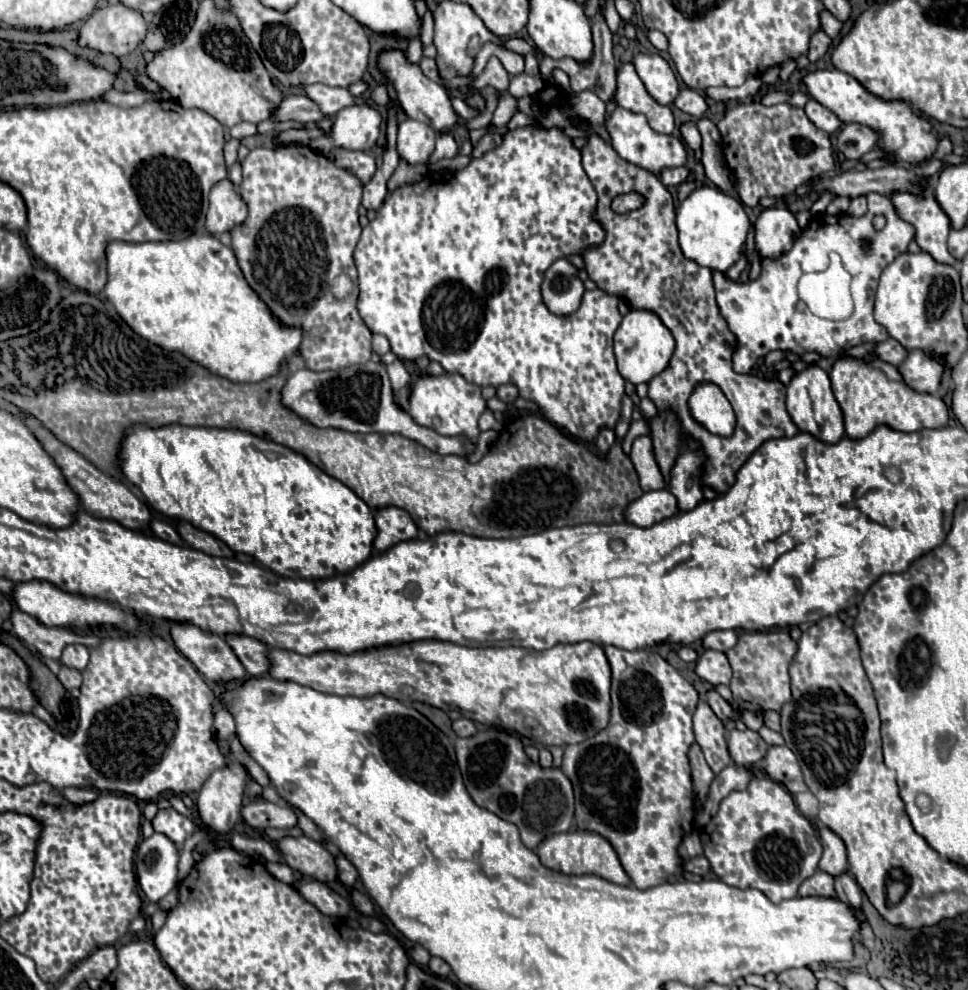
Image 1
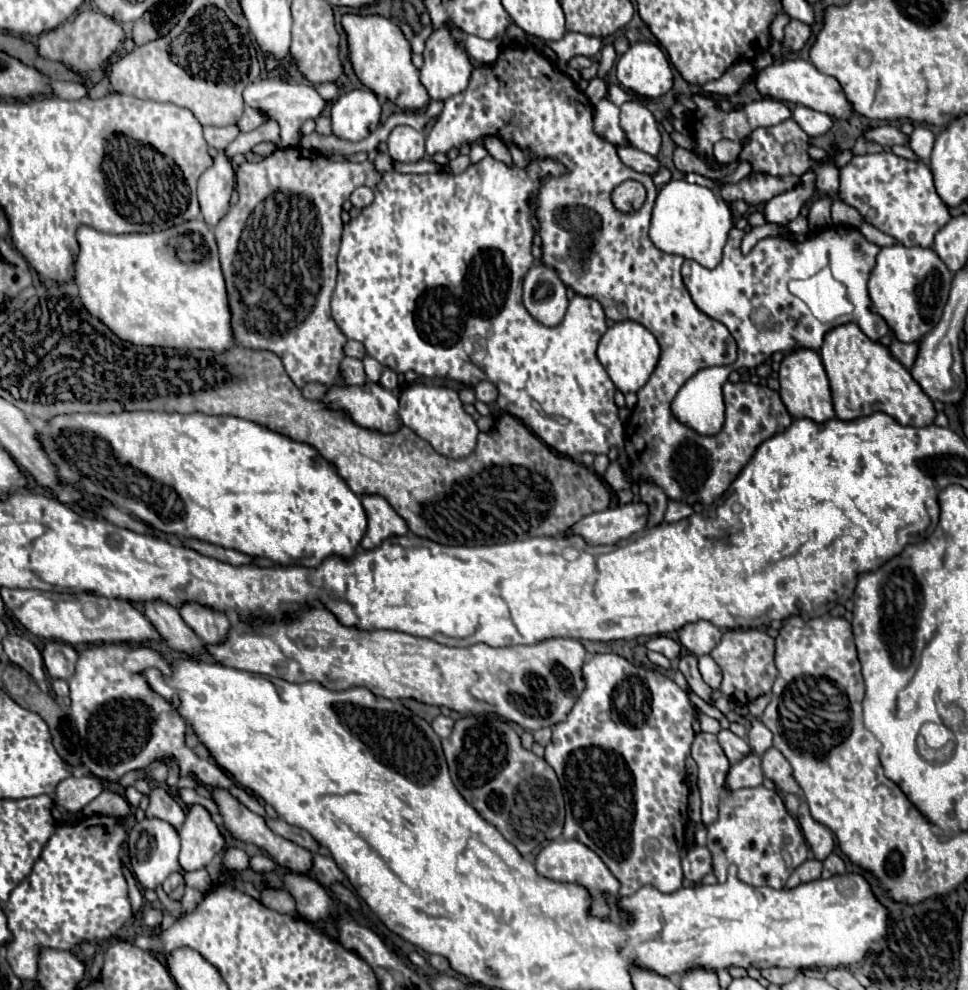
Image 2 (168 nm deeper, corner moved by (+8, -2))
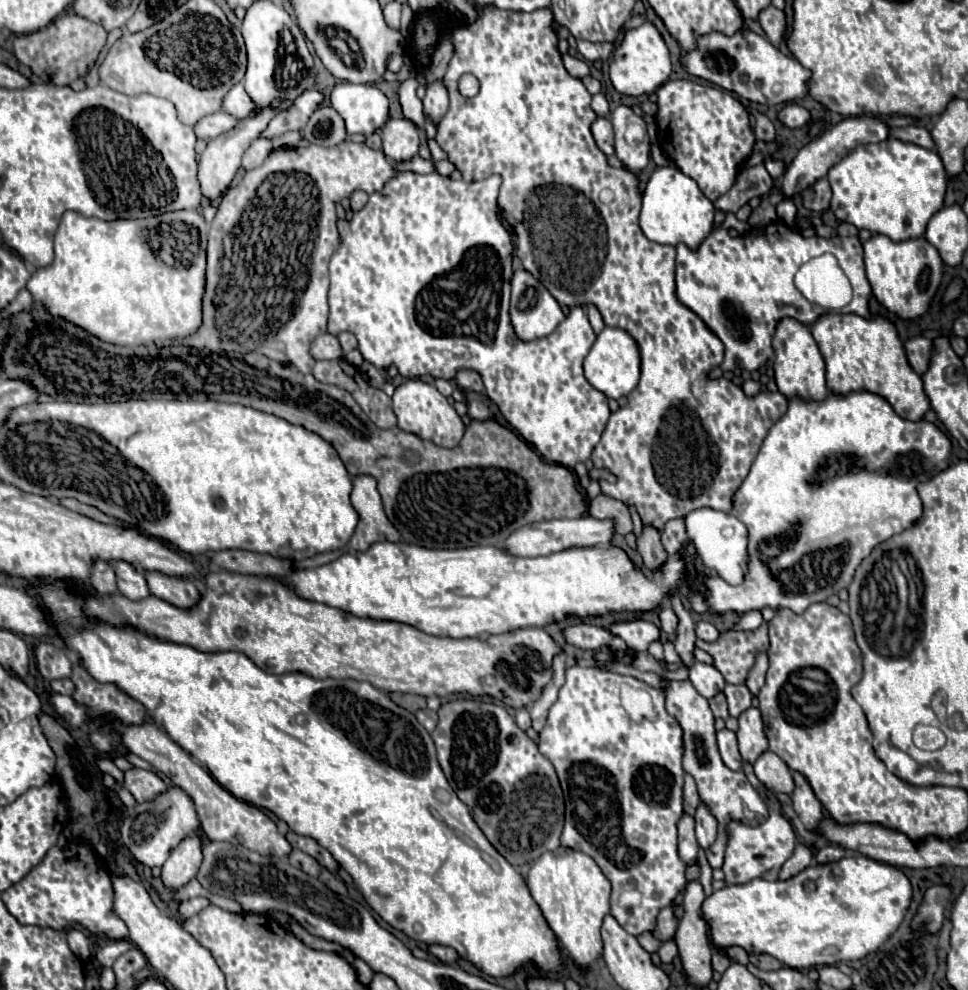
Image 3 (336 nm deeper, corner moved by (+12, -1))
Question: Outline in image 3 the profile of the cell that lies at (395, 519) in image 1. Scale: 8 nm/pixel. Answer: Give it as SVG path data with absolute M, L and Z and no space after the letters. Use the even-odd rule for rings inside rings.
M368 475L354 477L352 505L360 515L360 521L350 539L350 545L356 551L366 551L376 541L400 541L398 529L388 521L384 513L374 477Z

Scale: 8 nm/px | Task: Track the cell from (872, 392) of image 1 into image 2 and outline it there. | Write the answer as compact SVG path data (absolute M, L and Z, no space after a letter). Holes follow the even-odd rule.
M848 322L828 330L824 334L820 356L830 378L834 412L840 420L854 420L880 410L904 426L928 426L934 422L936 410L928 394L884 344L870 340L858 324ZM872 400L878 402L870 404Z

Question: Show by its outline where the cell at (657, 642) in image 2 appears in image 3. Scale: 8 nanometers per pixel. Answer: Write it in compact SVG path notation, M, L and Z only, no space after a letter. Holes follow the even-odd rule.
M628 621L616 623L610 627L618 637L626 641L626 645L634 651L646 651L652 641L660 641L660 629L650 621Z

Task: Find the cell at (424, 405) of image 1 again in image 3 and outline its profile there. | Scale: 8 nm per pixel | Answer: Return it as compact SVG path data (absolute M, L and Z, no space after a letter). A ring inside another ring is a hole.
M406 379L402 385L394 391L394 413L398 417L398 427L418 435L424 441L432 441L440 447L456 447L464 435L466 425L462 423L460 415L454 411L454 407L448 403L448 399L436 389L433 383L426 383L420 379Z

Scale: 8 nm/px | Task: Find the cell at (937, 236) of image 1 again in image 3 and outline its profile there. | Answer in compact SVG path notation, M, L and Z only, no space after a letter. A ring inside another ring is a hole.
M898 139L858 145L828 171L828 181L832 185L830 209L840 221L886 235L892 241L922 237L930 217L944 207L946 173L936 151Z

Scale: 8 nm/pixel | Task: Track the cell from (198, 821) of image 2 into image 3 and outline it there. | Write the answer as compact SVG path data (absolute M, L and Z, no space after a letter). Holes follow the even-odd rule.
M192 833L184 837L174 853L166 859L162 867L162 881L170 887L182 887L190 879L194 879L198 867L202 865L202 835Z

